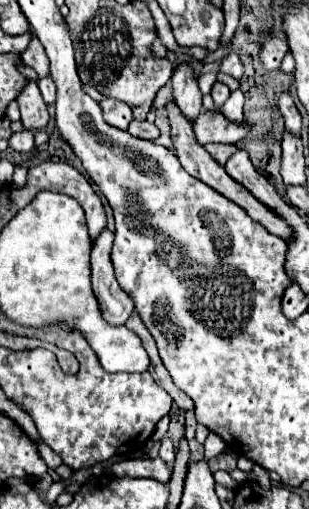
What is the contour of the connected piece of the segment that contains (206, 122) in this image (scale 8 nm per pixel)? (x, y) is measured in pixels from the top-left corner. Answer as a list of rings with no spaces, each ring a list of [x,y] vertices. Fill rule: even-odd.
[[[203,110],[201,116],[193,122],[193,132],[197,136],[199,144],[209,142],[221,142],[221,144],[237,144],[249,134],[249,120],[233,122],[225,118],[221,112]]]

